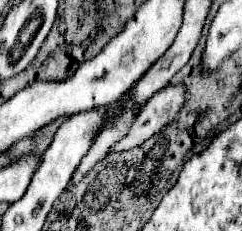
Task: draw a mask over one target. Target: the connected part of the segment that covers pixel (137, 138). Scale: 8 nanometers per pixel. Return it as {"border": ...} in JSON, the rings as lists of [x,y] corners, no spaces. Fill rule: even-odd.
{"border":[[[168,85],[162,91],[158,91],[158,95],[154,95],[154,99],[146,103],[146,107],[142,107],[128,135],[122,137],[110,151],[128,151],[132,147],[142,145],[154,133],[162,131],[164,125],[176,119],[178,109],[184,103],[184,95],[186,95],[184,85]]]}

